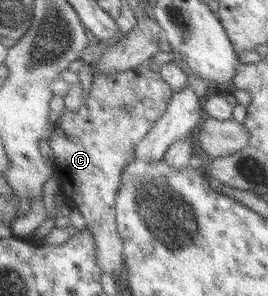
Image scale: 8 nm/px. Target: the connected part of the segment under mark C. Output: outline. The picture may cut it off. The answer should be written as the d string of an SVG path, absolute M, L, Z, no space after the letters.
M146 64L137 66L131 71L123 71L123 73L111 73L111 75L95 73L91 89L87 96L83 96L79 109L75 113L67 113L63 110L57 122L52 125L54 130L46 143L55 160L51 163L53 175L58 178L60 188L65 192L65 202L70 209L79 212L85 221L85 229L92 236L94 261L105 274L124 273L124 260L120 255L122 246L115 228L113 210L115 194L120 185L121 171L132 160L134 148L141 138L145 137L145 134L153 127L153 123L165 113L170 97L169 86L157 72L151 72Z

